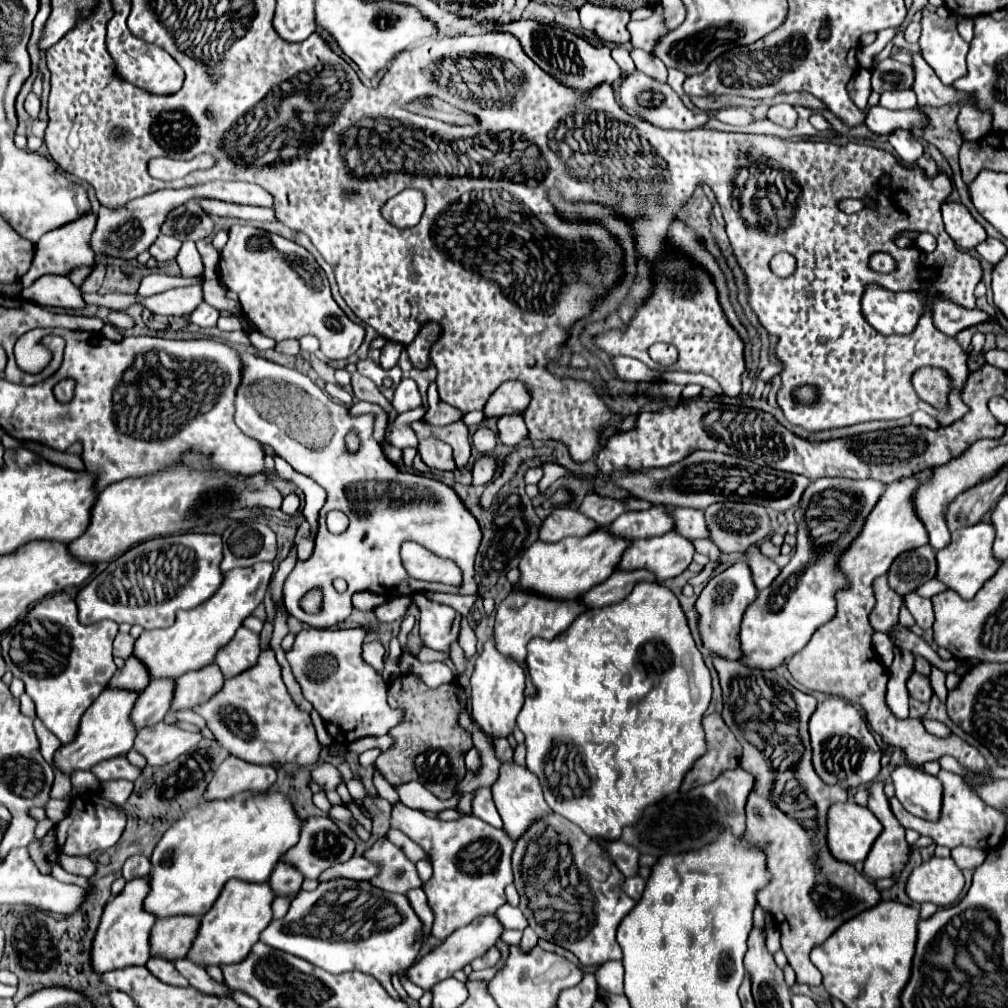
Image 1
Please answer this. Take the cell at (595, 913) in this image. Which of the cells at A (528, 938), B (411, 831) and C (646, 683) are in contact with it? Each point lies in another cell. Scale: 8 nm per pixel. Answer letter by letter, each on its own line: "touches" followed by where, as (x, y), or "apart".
A: touches (534, 931)
B: touches (510, 862)
C: touches (576, 825)

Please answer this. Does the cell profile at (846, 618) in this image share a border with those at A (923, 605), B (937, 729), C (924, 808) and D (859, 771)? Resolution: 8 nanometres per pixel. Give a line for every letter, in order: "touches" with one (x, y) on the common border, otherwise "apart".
A: apart
B: touches (932, 733)
C: touches (915, 765)
D: touches (854, 705)

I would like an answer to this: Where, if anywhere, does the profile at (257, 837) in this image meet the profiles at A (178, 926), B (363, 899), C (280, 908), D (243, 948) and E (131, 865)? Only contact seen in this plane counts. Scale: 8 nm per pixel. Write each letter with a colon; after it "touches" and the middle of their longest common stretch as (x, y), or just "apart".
A: touches (180, 914)
B: apart
C: apart
D: touches (225, 884)
E: touches (151, 865)

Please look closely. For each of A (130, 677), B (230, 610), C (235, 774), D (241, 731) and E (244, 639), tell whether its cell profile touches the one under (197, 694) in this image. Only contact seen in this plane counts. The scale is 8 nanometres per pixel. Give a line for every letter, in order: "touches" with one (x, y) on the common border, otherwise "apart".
A: apart
B: touches (194, 669)
C: apart
D: touches (210, 695)
E: touches (220, 670)

